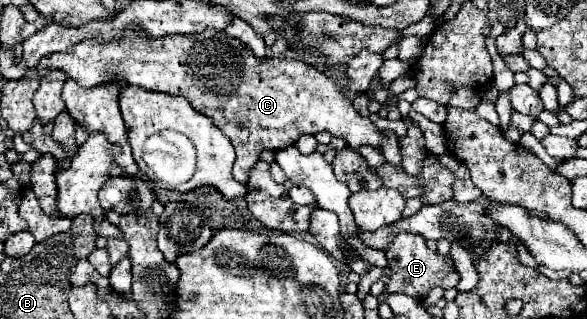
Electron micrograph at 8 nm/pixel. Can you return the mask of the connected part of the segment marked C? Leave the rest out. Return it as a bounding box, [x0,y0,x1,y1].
[37,30,383,182]

